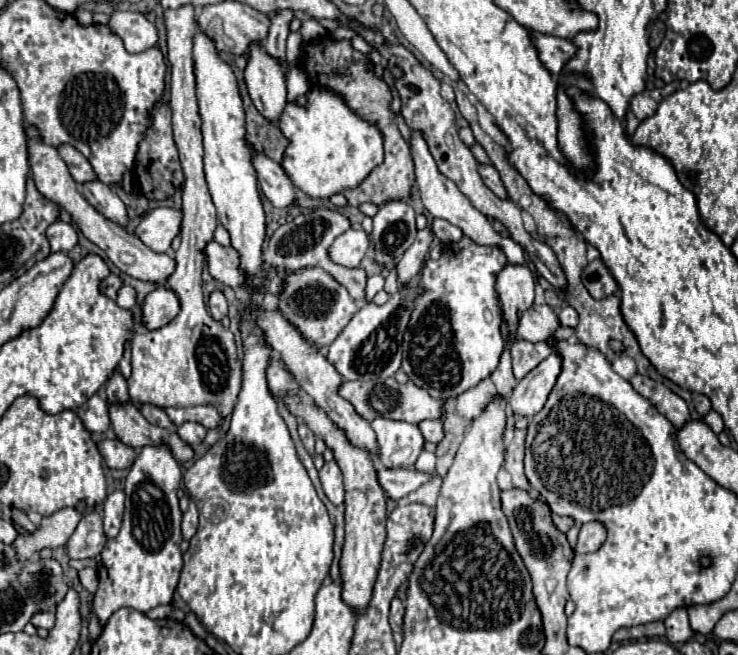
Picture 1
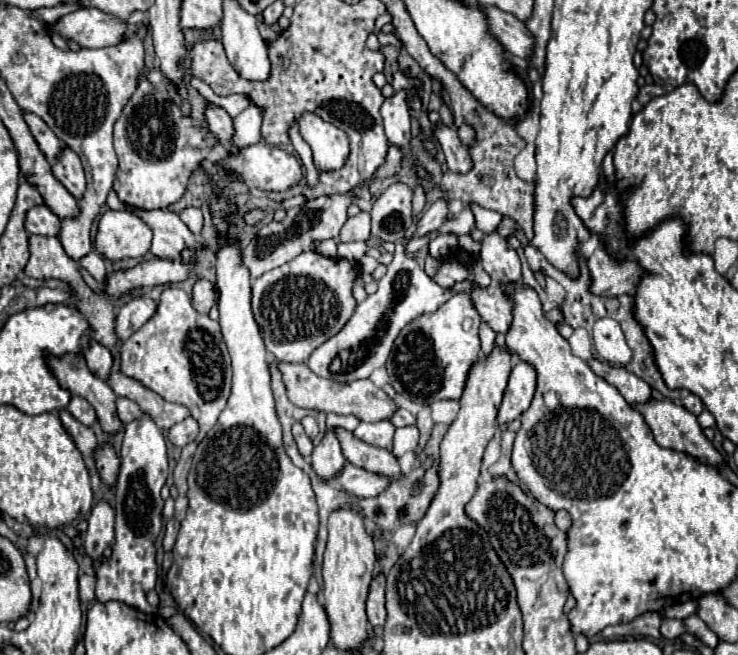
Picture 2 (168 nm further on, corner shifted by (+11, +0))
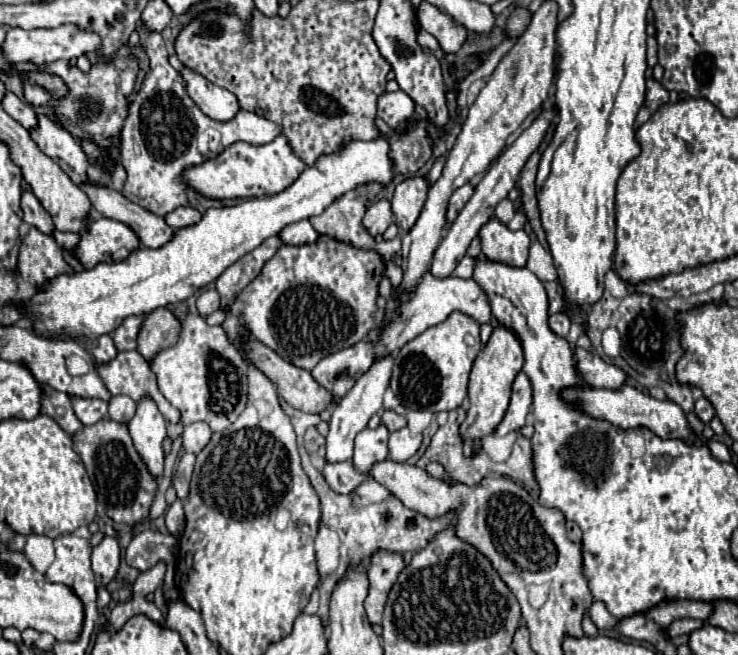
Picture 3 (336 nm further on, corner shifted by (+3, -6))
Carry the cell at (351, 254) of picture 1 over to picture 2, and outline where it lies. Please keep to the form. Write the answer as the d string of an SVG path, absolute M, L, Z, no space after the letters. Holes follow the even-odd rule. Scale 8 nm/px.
M360 211L358 215L350 217L342 231L340 231L340 241L366 241L370 237L370 213Z

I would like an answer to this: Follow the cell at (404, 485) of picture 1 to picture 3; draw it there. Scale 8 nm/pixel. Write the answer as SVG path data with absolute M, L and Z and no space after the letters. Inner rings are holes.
M344 461L344 463L326 463L324 477L326 477L326 483L336 493L344 493L344 495L354 493L366 481L366 475L360 473L350 461Z

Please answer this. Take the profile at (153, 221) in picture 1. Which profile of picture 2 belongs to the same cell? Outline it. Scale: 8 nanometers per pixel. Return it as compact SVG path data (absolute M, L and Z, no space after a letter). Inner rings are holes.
M108 209L100 221L94 239L94 249L110 263L142 257L150 249L152 231L136 215L128 211Z

